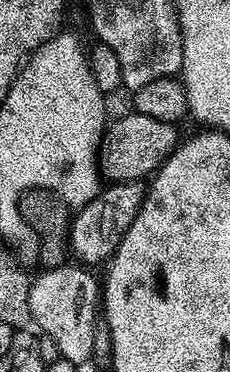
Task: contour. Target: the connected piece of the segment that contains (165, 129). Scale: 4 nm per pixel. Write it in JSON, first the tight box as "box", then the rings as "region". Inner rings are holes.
{"box":[98,113,181,183],"region":[[[128,113],[120,119],[112,118],[105,138],[98,147],[98,167],[108,180],[126,183],[127,180],[146,180],[154,176],[159,166],[174,153],[181,142],[180,128],[174,123],[156,121],[153,117]]]}

